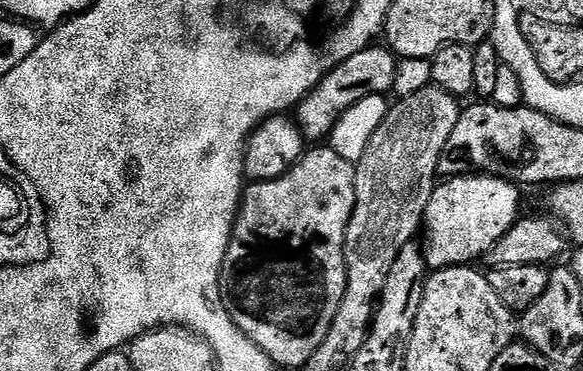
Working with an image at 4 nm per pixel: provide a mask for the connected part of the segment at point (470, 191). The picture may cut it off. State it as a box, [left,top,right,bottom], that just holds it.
[423,173,521,271]

